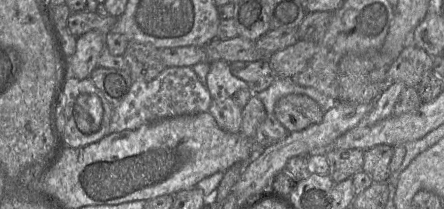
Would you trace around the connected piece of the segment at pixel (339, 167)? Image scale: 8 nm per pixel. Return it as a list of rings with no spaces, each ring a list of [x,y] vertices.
[[[358,148],[325,149],[329,165],[329,176],[334,183],[352,177],[362,170],[364,164],[363,152]]]

